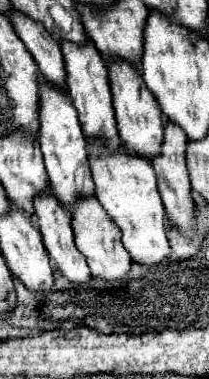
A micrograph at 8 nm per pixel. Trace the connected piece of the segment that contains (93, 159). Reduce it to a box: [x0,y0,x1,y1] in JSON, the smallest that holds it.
[88,141,170,267]

